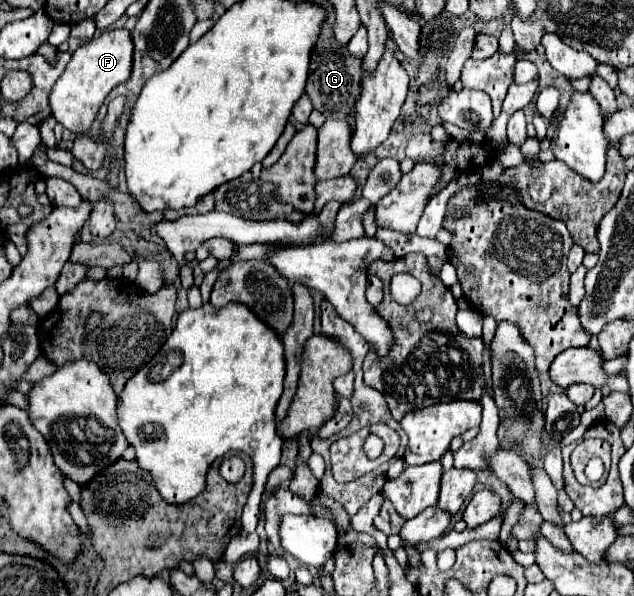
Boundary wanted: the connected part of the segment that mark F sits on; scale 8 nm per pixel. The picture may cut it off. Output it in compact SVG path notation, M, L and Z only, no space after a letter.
M126 28L104 30L94 40L88 40L82 46L78 46L50 94L50 106L56 120L72 132L88 134L108 94L118 84L124 84L130 78L132 58L134 58L134 42L130 30Z

